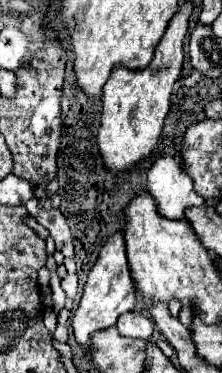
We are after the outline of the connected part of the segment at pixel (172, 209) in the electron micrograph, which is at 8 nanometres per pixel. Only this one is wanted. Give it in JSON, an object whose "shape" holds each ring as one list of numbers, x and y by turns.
{"shape":[[173,156,159,158,147,172,147,178,149,194,159,214,169,220,185,220,185,208,205,206,205,198,193,190,193,180,181,170,179,160]]}

